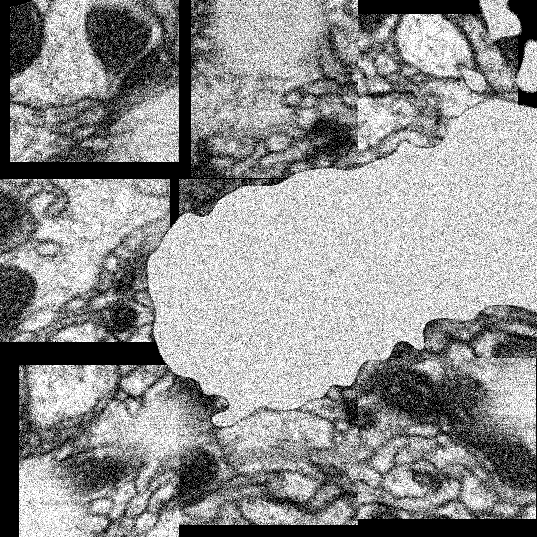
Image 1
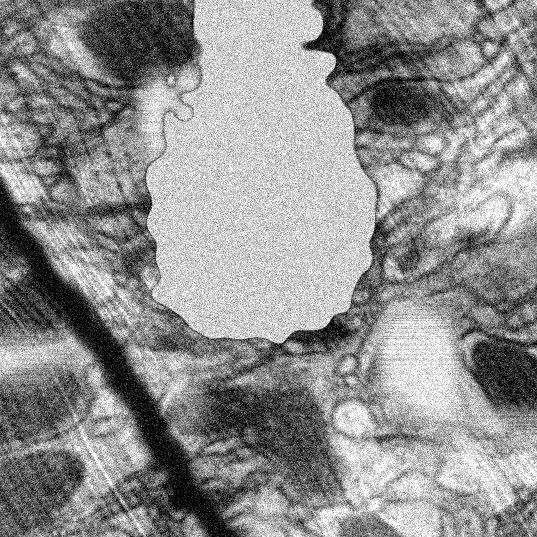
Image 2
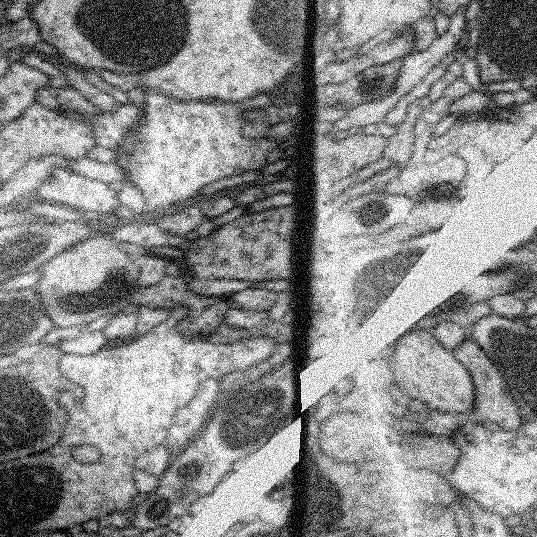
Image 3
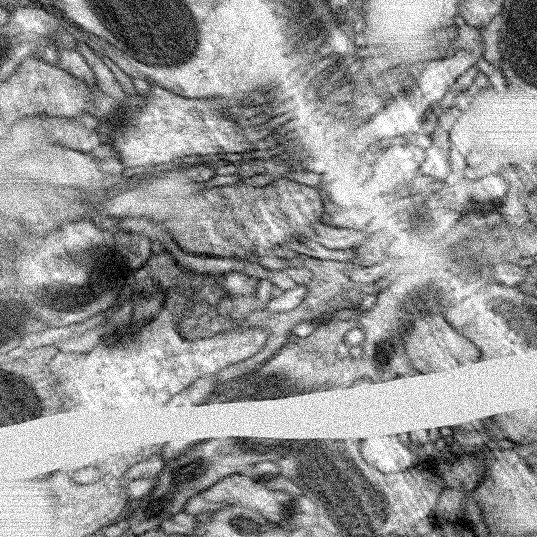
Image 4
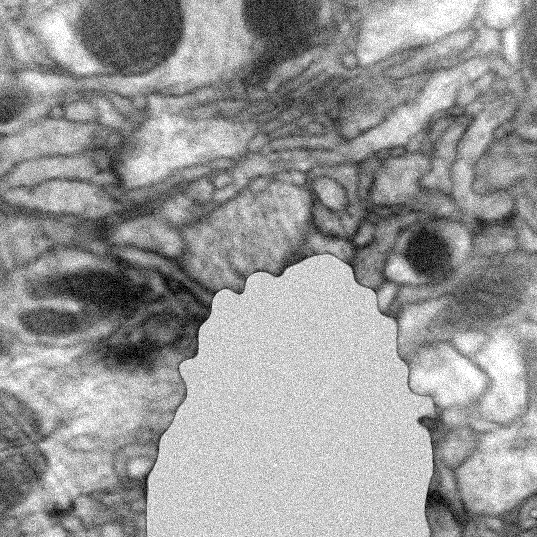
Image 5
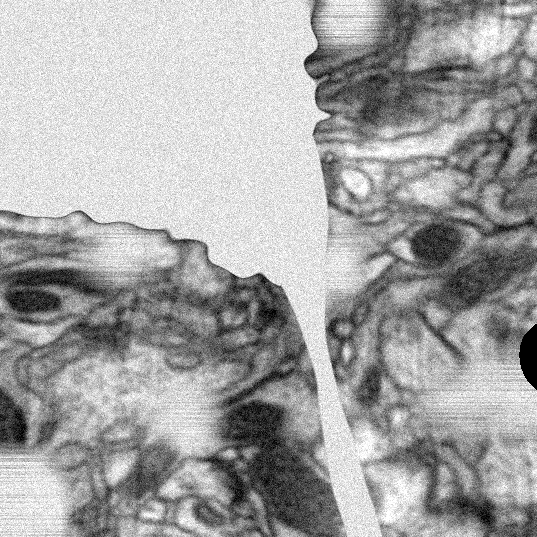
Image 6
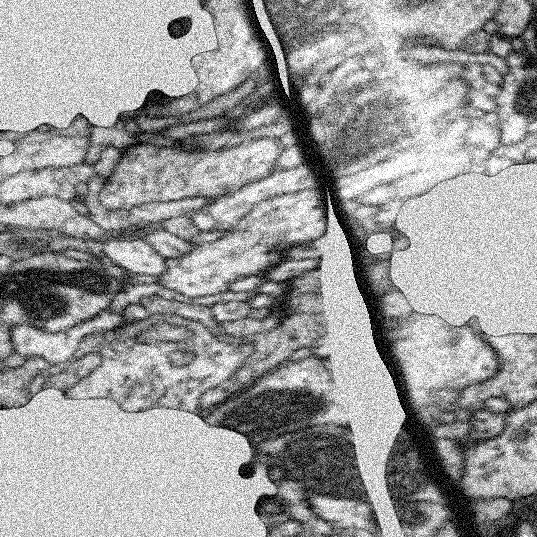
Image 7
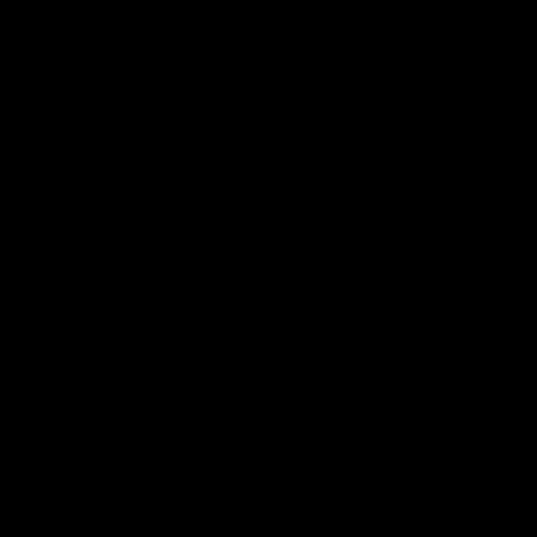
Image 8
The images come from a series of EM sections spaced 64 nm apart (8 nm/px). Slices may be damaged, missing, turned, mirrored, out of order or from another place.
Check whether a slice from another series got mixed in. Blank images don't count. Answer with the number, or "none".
none

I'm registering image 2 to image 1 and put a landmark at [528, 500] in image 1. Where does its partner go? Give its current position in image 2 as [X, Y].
[323, 502]

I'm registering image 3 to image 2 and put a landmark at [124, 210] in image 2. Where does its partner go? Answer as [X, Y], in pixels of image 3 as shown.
[191, 205]

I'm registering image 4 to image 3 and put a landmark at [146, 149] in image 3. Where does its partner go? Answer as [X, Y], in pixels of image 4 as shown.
[133, 124]

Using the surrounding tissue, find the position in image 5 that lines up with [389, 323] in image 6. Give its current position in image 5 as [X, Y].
[407, 351]

